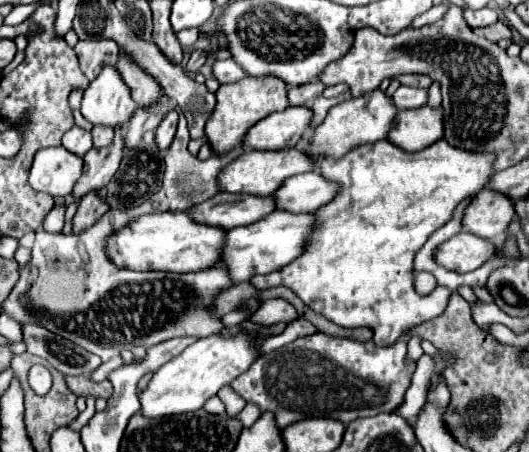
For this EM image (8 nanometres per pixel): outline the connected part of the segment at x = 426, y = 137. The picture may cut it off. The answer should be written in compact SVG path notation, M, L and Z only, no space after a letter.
M420 106L414 110L400 110L388 140L408 152L424 150L444 136L442 108Z

